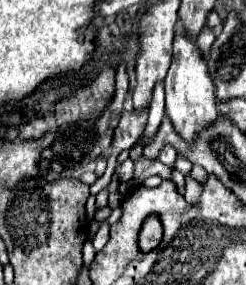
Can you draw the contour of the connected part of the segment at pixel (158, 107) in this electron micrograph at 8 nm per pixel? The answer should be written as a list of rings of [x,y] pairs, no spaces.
[[[159,82],[153,90],[153,100],[149,106],[149,118],[147,118],[145,130],[143,130],[137,144],[145,146],[145,142],[149,142],[149,138],[153,138],[153,134],[157,134],[157,126],[161,126],[163,116],[165,116],[165,94],[163,94],[163,84]]]

